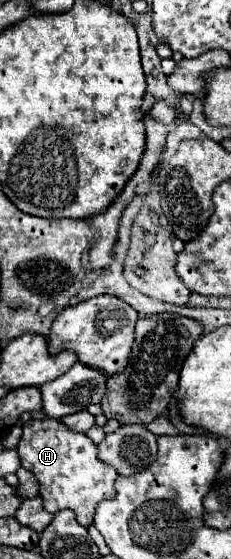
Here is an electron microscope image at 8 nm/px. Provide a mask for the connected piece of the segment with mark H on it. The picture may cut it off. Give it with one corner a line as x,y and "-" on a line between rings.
30,420
24,424
24,434
18,442
18,456
22,468
30,470
40,484
42,506
46,512
56,514
64,508
76,514
78,524
90,526
98,502
110,500
116,496
114,482
118,474
108,464
102,464
96,458
96,444
80,432
64,428
60,420

